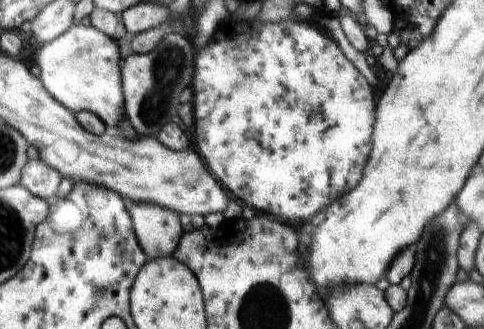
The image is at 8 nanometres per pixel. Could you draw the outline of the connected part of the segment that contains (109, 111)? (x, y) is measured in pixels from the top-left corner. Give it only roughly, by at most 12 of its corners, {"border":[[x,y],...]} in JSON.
{"border":[[73,25],[37,51],[73,115],[123,121],[119,43]]}

